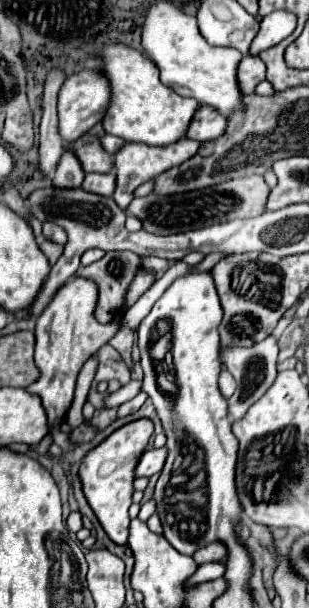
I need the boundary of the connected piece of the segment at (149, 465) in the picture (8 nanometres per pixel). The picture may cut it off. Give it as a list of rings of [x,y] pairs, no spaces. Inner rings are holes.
[[[166,447],[148,449],[146,455],[140,457],[140,463],[136,467],[136,477],[152,477],[154,473],[160,473],[162,463],[166,463]]]

